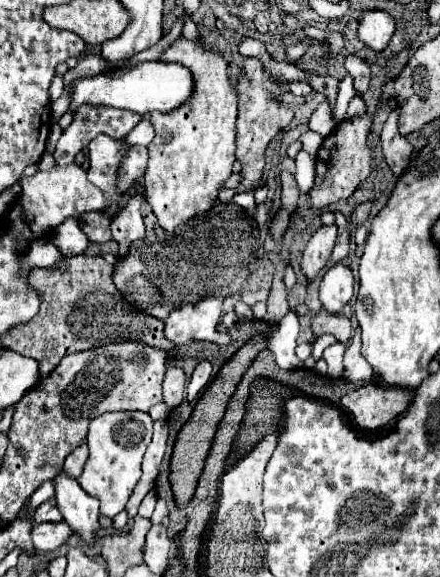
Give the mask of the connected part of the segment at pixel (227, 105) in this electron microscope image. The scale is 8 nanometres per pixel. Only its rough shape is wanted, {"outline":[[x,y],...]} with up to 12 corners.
{"outline":[[181,35],[191,103],[149,115],[147,203],[173,231],[207,213],[235,163],[225,59]]}

